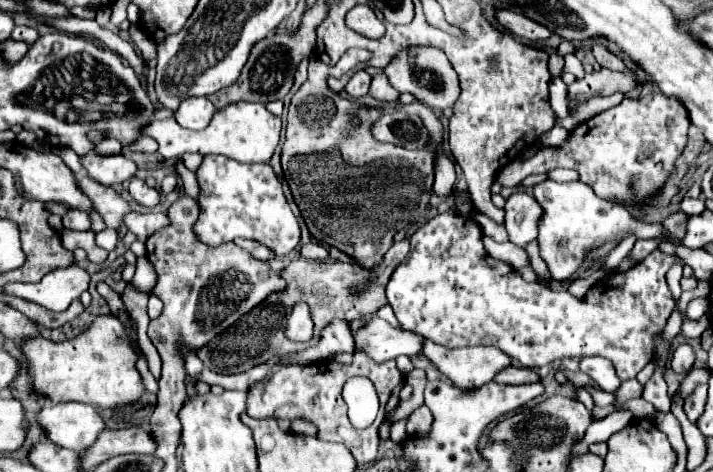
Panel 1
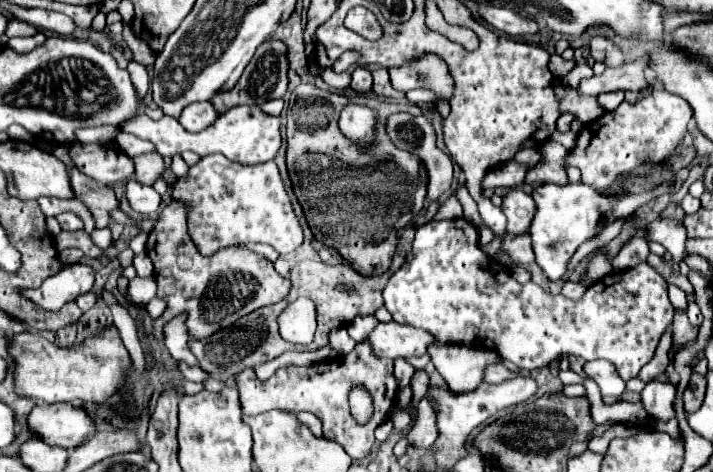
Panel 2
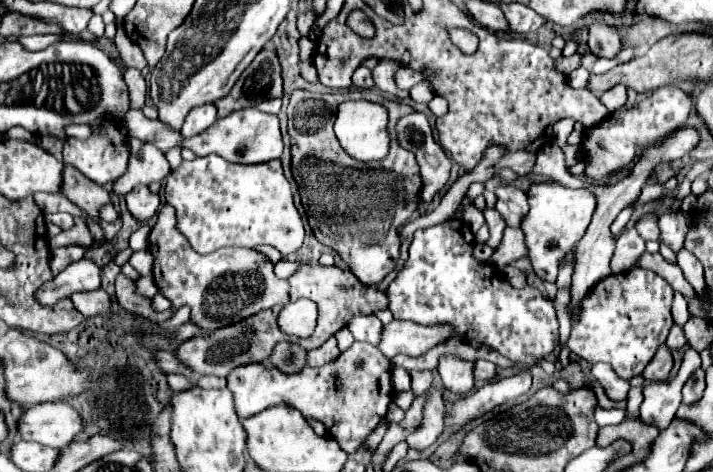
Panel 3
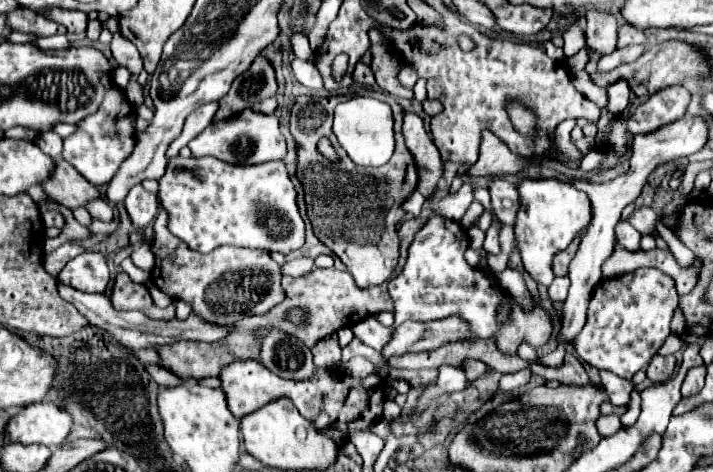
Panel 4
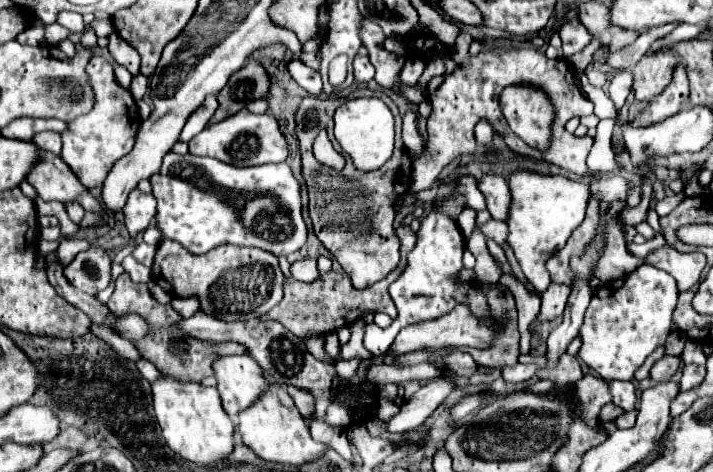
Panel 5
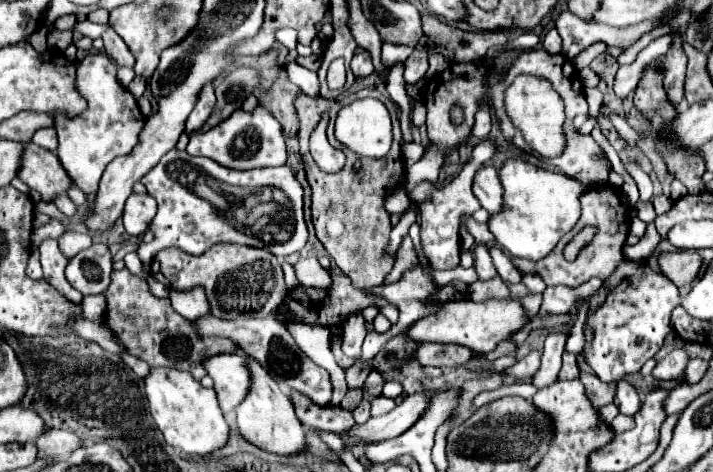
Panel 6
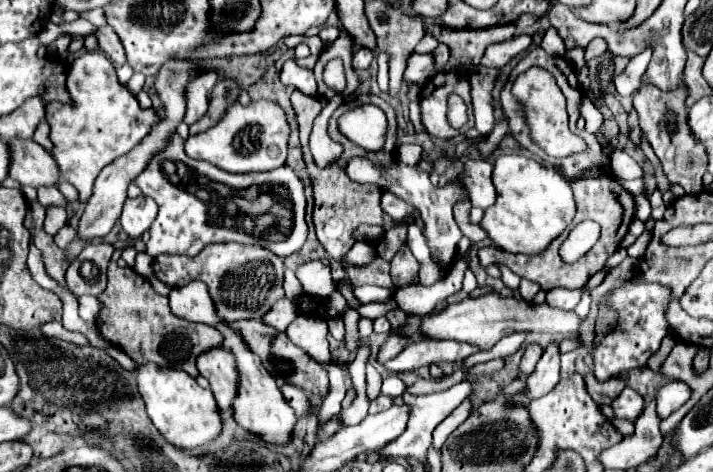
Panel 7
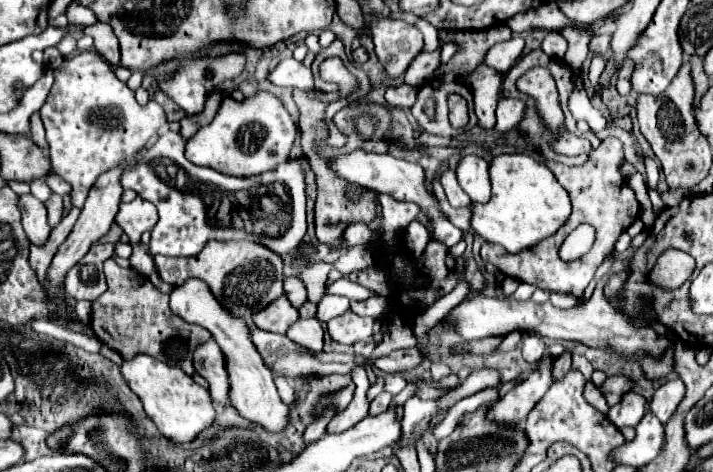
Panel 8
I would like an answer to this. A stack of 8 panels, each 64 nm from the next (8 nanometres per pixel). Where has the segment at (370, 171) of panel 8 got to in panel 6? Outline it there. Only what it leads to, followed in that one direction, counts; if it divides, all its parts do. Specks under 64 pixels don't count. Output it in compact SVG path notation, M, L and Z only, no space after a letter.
M486 138L486 140L482 140L480 144L474 146L472 160L462 168L462 172L454 180L450 180L442 188L424 182L410 192L410 198L420 202L418 204L418 210L420 210L420 216L422 216L420 244L422 244L422 252L426 256L426 262L428 262L430 270L450 270L450 268L456 268L460 264L460 234L458 234L460 216L464 212L476 212L476 210L482 208L480 202L476 200L474 192L472 192L472 180L474 180L476 170L486 160L492 158L494 150L496 150L494 142L490 138Z

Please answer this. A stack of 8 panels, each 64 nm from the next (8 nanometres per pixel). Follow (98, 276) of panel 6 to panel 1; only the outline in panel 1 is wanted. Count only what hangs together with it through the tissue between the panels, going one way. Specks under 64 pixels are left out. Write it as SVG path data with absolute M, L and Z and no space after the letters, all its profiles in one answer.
M72 264L68 268L56 268L48 272L36 284L12 282L4 286L8 296L18 296L30 302L36 302L48 310L62 312L70 306L72 300L78 300L84 290L88 290L90 276L80 266Z

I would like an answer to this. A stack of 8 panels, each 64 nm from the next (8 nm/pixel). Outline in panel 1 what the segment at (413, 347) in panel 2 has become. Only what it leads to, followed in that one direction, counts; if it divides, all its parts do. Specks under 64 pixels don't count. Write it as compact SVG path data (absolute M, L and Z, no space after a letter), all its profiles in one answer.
M372 316L370 322L354 332L354 352L362 350L376 362L394 360L400 354L412 356L422 350L422 336L410 330L392 328L388 322Z

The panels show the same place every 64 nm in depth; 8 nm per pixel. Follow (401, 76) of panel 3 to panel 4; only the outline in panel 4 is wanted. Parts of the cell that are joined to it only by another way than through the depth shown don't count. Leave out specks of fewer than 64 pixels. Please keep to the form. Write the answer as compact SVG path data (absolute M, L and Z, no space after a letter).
M406 64L402 70L400 70L400 84L404 86L404 88L412 88L414 84L416 84L416 80L418 80L418 74L416 74L416 70L414 70L414 66L410 66L410 64Z

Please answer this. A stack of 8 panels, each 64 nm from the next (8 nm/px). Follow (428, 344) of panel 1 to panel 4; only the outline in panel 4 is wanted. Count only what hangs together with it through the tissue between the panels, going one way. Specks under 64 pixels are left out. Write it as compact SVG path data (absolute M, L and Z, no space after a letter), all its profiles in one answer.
M442 364L438 368L438 380L434 386L428 386L418 402L418 412L424 412L428 408L428 404L442 396L442 394L450 394L450 392L462 392L470 386L466 372L462 366L454 366L454 364Z

